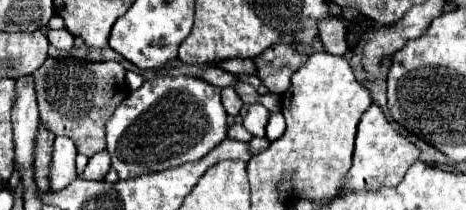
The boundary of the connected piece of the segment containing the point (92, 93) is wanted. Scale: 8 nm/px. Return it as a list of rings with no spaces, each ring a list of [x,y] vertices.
[[[46,58],[32,76],[42,126],[56,136],[64,134],[72,138],[78,152],[88,158],[102,152],[106,148],[106,122],[130,92],[124,66],[114,60],[86,62],[80,58]]]

